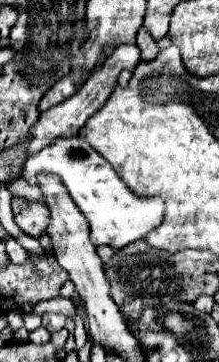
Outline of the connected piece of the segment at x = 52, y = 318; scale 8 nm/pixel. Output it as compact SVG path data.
M45 313L43 315L43 327L47 331L57 331L57 329L63 329L65 323L69 321L71 317L69 315L61 315L61 313Z

